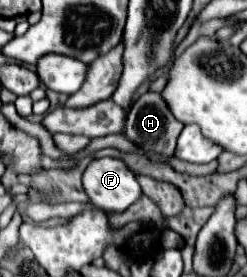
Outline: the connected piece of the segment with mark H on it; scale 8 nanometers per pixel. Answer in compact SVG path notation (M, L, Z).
M145 92L137 98L125 122L125 136L133 144L167 156L173 154L181 130L183 124L173 116L159 92Z

